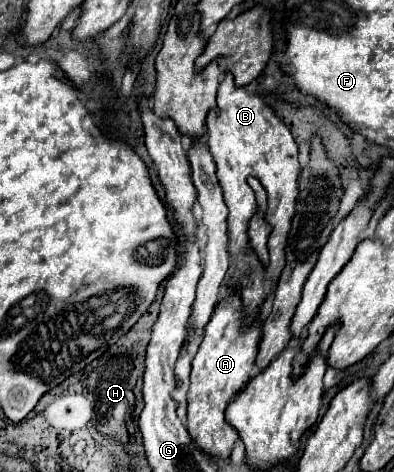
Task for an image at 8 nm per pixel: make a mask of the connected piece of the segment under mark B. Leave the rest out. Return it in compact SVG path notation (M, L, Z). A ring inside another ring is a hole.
M225 72L225 78L217 92L217 110L211 110L207 116L207 144L217 164L217 178L229 206L229 252L231 252L231 274L225 280L227 284L241 286L243 306L247 316L253 318L257 308L265 302L271 292L273 282L279 278L281 268L285 266L285 242L291 228L291 218L295 214L297 198L297 176L301 172L297 160L297 142L291 136L285 122L275 114L275 110L265 102L257 92L247 92L245 86L237 86L231 72ZM255 176L261 180L269 194L267 222L273 226L269 236L271 264L267 268L249 252L247 244L247 224L255 214L257 204L253 200L253 190L247 184L247 178Z

